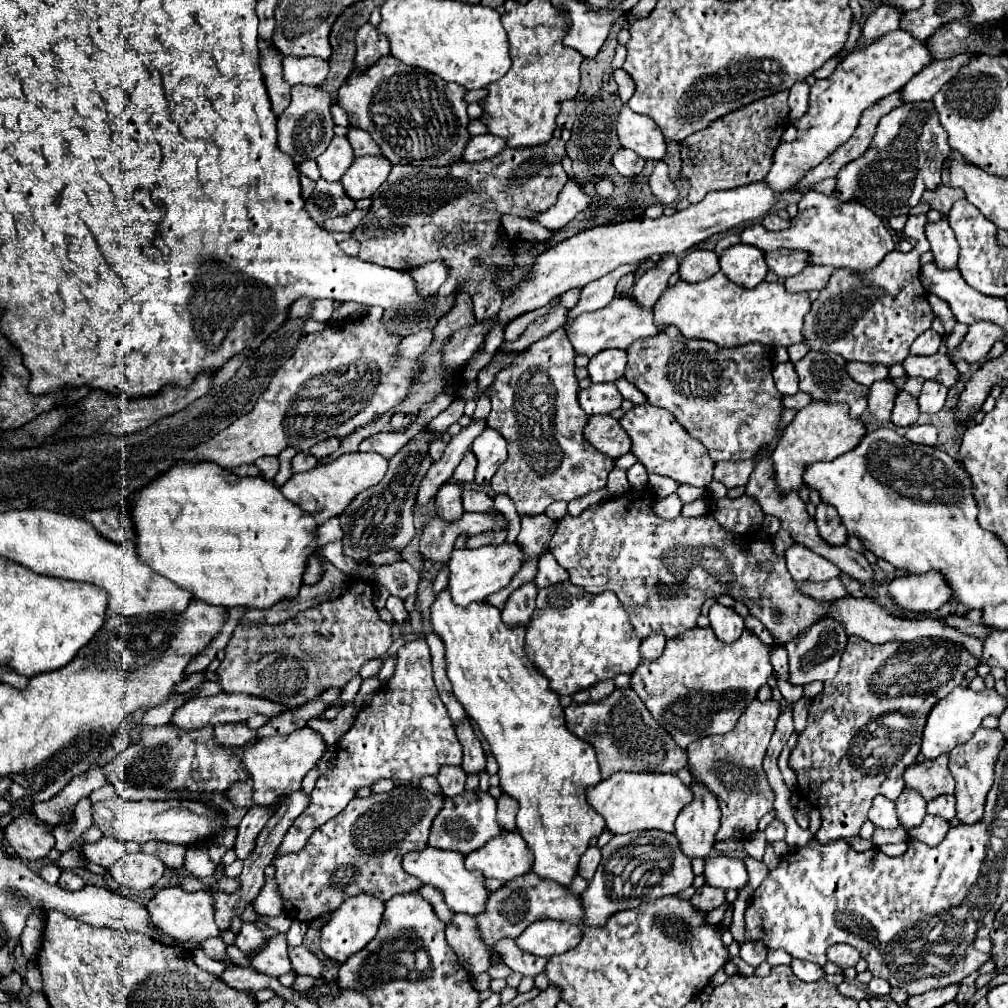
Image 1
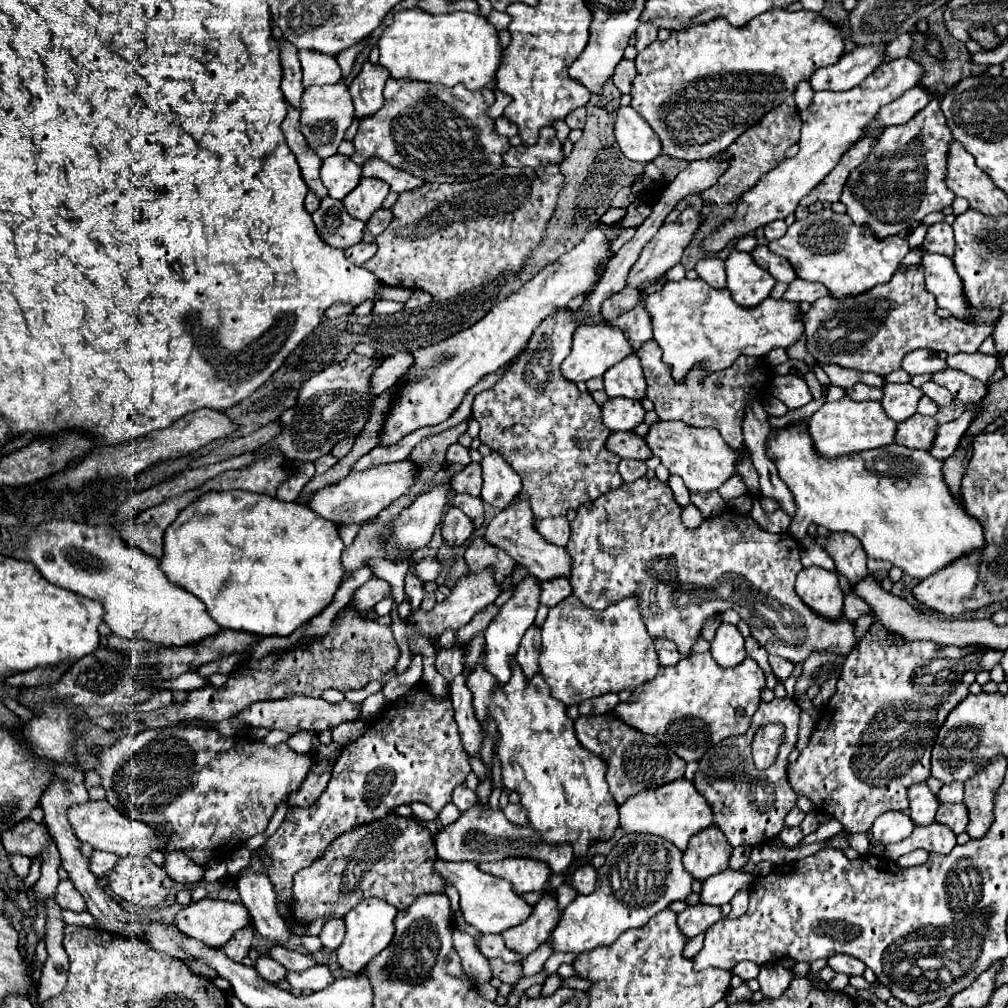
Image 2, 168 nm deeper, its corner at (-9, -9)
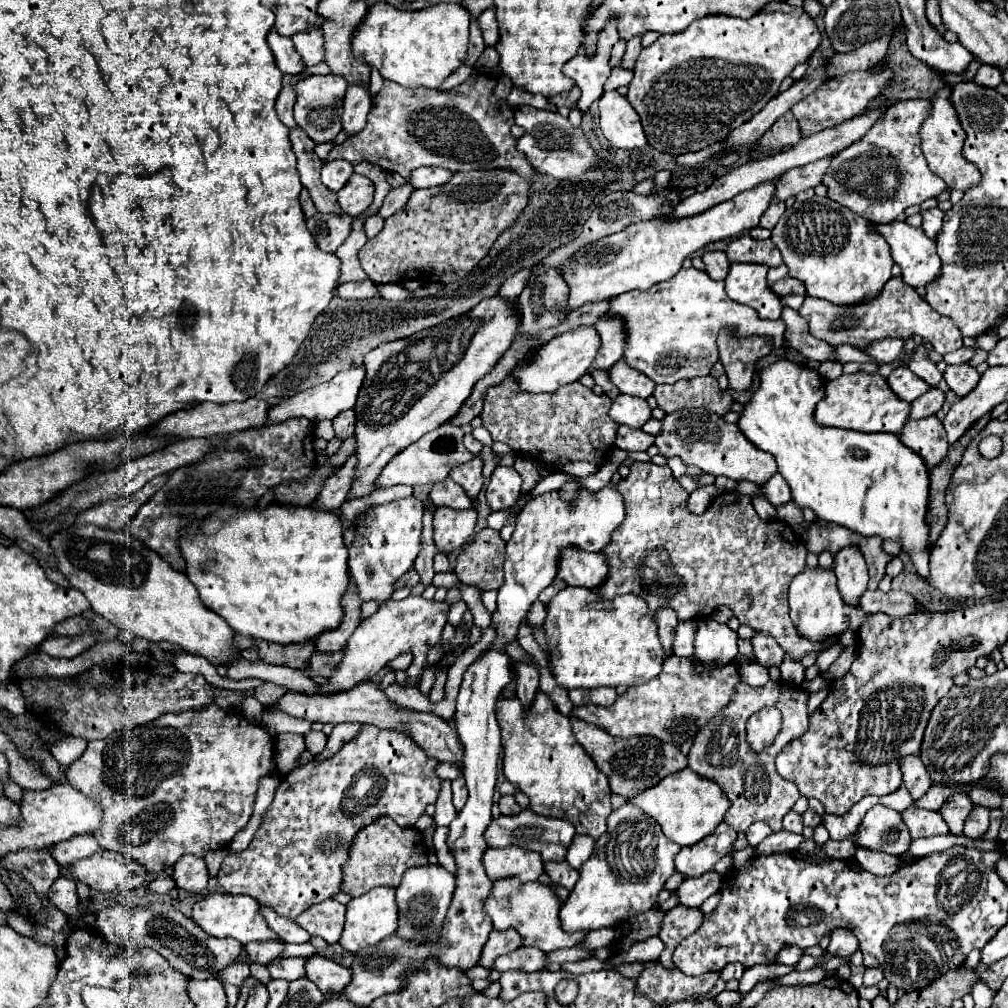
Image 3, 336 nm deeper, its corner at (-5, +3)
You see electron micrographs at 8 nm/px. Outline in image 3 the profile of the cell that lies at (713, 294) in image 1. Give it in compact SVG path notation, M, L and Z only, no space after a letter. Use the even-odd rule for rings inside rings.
M681 268L677 276L665 280L665 284L657 284L657 288L611 298L605 316L621 318L627 328L623 360L657 384L675 384L683 378L707 376L711 366L719 360L717 334L723 326L735 326L735 336L739 338L773 336L777 346L785 342L783 320L761 320L753 308L729 300L723 282L711 280L707 272L695 268Z

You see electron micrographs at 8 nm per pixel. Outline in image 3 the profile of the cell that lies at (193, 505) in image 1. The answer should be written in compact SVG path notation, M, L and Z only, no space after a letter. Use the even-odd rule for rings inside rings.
M236 504L221 506L213 515L218 519L213 536L205 538L199 530L191 538L181 538L181 552L187 560L187 576L213 612L223 616L227 624L243 636L275 642L275 644L305 644L313 642L321 632L341 624L341 596L349 586L347 548L343 544L343 528L333 512L315 508L289 508L269 504L267 508L243 508Z

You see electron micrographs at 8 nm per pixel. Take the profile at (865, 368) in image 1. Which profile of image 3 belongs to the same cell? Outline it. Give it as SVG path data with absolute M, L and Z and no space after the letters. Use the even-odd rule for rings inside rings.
M783 308L781 320L787 324L785 340L795 352L799 352L801 356L809 360L817 360L817 362L829 360L829 356L833 354L833 348L825 344L823 340L817 340L815 336L809 334L809 324L803 316L799 316L799 312L791 308Z

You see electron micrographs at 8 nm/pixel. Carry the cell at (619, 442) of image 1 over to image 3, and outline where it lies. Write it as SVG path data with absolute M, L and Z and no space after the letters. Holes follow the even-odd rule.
M619 426L615 446L625 452L645 452L655 442L655 436L645 434L643 430L633 430L629 426Z

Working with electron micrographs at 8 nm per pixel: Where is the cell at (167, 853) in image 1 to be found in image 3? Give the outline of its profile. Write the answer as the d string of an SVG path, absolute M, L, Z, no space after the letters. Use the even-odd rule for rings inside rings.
M183 856L175 864L173 880L175 880L177 888L187 890L189 894L201 894L209 882L205 860L197 858L197 856Z

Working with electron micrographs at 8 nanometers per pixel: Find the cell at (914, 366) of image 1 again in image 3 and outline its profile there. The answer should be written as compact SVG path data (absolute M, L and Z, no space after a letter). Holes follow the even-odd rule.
M969 364L947 366L947 370L945 370L945 382L957 394L957 398L967 396L977 386L979 378L981 378L979 372Z

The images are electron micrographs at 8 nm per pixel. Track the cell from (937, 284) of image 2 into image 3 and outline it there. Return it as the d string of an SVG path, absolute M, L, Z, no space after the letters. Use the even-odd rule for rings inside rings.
M899 220L889 222L889 224L873 224L871 222L871 228L877 234L881 234L885 238L885 242L889 244L891 258L895 260L895 264L899 264L905 284L917 288L917 286L925 286L927 282L937 278L937 274L941 270L941 260L939 260L937 250L935 250L935 240L927 238L921 228L913 228L913 226L909 226L905 222L899 222Z

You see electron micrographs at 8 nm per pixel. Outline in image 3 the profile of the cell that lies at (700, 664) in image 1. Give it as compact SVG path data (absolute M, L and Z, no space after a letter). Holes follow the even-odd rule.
M669 656L663 664L663 672L659 674L659 678L629 688L611 706L575 706L571 716L595 724L615 738L653 736L663 742L683 744L685 740L693 740L699 728L705 726L721 708L725 708L725 704L729 704L737 682L739 674L735 664L727 664L721 668L703 668L693 666L689 658Z

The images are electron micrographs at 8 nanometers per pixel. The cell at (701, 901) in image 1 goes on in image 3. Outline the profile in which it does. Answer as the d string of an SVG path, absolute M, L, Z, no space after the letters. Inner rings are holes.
M675 906L671 908L661 922L661 932L659 938L665 942L665 950L659 956L659 962L666 968L674 968L672 961L673 950L677 944L691 936L703 922L703 914L697 908L685 908L685 906Z

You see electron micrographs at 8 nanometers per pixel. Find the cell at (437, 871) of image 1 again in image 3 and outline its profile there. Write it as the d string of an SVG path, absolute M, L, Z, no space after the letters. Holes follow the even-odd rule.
M505 878L493 882L493 892L485 902L485 912L491 916L495 930L517 930L521 936L521 942L525 946L537 946L545 954L565 948L565 946L577 946L585 940L585 932L565 932L561 928L559 910L563 900L555 894L551 886L543 886L541 882L527 882L523 884L517 878Z

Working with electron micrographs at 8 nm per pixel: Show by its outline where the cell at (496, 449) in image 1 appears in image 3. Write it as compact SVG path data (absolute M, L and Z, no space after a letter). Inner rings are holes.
M497 466L487 486L487 502L491 510L507 510L521 496L521 476L515 468Z

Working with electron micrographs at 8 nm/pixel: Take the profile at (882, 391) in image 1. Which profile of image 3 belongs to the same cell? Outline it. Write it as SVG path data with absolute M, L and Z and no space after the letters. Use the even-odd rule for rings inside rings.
M901 366L901 368L893 370L891 376L887 378L887 382L889 382L889 386L893 388L893 392L895 392L901 400L905 400L905 402L913 402L913 400L917 400L921 394L925 394L925 392L929 392L929 390L933 388L933 386L925 384L919 376L915 376L907 366Z

